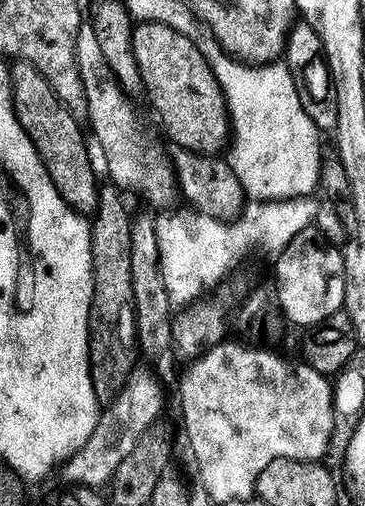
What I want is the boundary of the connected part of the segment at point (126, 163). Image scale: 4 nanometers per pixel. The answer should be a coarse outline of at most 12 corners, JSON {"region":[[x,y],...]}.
{"region":[[98,36],[76,55],[90,127],[121,191],[171,211],[173,163],[140,127]]}

